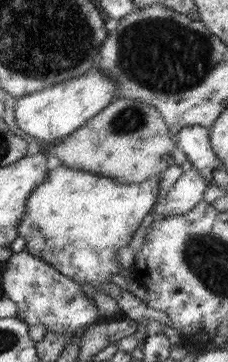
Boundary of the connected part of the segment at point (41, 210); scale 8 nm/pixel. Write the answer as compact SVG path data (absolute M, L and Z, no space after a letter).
M65 165L48 170L44 181L26 200L26 209L18 225L18 236L26 241L25 250L54 266L60 273L78 283L89 283L94 289L105 293L103 285L111 281L110 276L120 274L121 265L117 251L129 245L142 219L151 213L156 204L158 188L163 173L153 175L142 183L118 183L109 177L70 169Z

